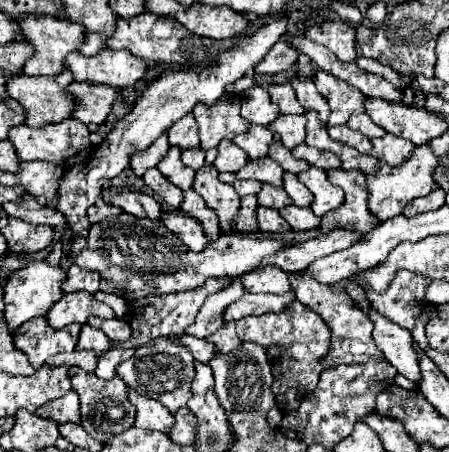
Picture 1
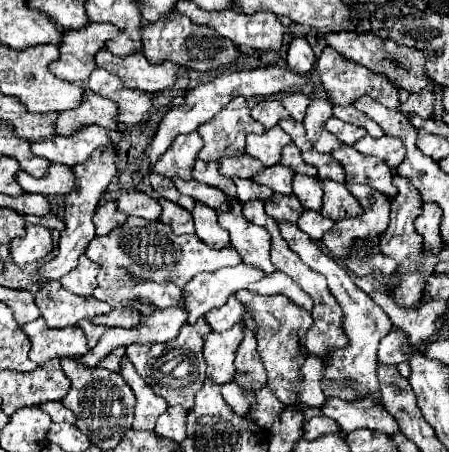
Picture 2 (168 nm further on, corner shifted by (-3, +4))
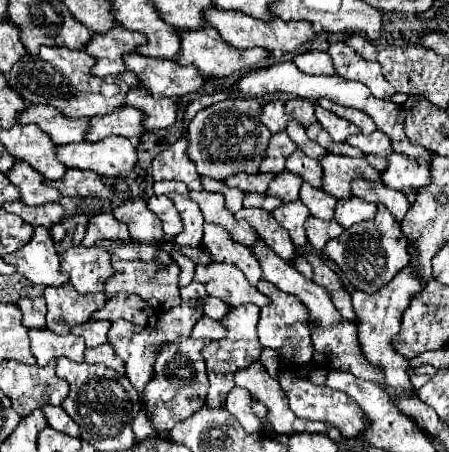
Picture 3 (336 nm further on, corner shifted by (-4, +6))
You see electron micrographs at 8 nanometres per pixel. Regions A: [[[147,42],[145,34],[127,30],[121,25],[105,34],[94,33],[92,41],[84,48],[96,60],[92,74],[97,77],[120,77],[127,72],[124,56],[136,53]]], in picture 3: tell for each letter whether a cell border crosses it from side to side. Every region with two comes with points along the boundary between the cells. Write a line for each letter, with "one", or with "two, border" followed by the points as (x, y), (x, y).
A: one

